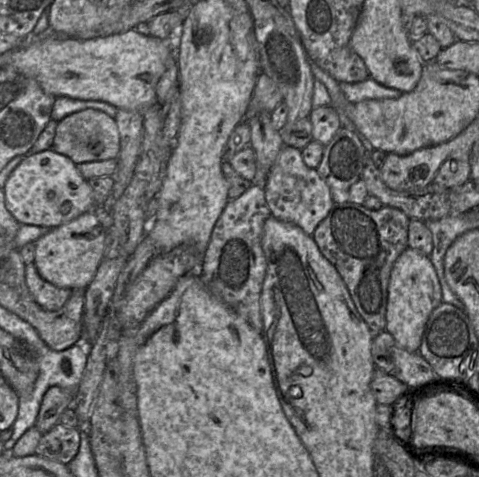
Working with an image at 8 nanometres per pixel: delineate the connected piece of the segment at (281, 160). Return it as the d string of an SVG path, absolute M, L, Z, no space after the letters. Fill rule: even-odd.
M284 145L264 184L265 198L271 215L283 222L299 226L312 236L334 206L330 188L316 169L308 167L298 148Z

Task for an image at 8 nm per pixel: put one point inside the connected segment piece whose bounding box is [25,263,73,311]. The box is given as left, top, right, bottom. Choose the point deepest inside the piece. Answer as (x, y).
(50, 297)

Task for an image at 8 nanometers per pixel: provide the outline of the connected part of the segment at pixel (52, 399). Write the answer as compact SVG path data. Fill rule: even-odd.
M52 386L44 394L35 426L45 434L59 423L61 414L73 404L73 394Z

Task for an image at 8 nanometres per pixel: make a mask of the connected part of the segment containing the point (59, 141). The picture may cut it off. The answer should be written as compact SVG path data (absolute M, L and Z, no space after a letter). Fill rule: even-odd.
M84 109L58 121L51 149L69 157L76 165L85 162L117 159L120 136L115 119L97 109Z

